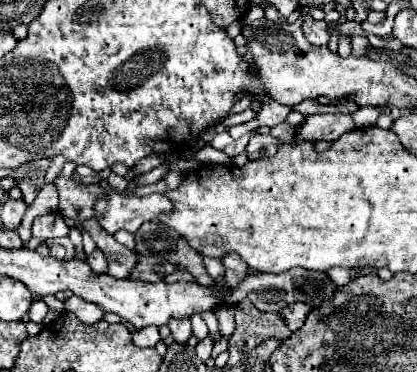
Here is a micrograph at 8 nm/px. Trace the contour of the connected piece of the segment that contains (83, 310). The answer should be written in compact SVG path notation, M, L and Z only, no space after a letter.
M69 296L63 304L65 304L65 310L75 314L83 324L93 324L95 320L103 318L103 310L97 304L91 304L87 300L79 300L79 296Z

